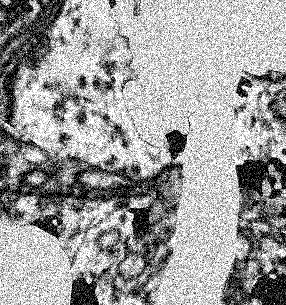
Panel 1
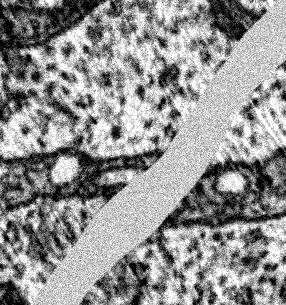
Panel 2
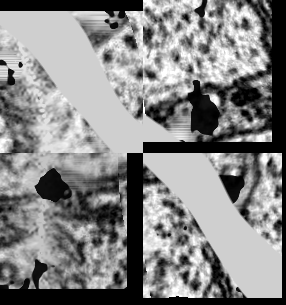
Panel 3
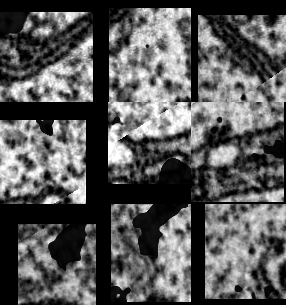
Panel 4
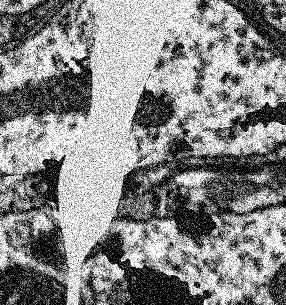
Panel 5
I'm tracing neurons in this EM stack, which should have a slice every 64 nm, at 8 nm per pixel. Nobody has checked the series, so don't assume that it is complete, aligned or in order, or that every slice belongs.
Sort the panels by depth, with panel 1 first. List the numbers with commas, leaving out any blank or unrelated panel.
1, 3, 2, 4, 5

